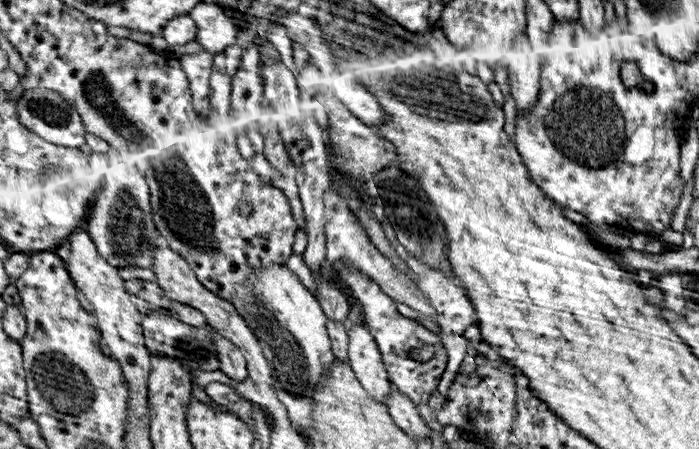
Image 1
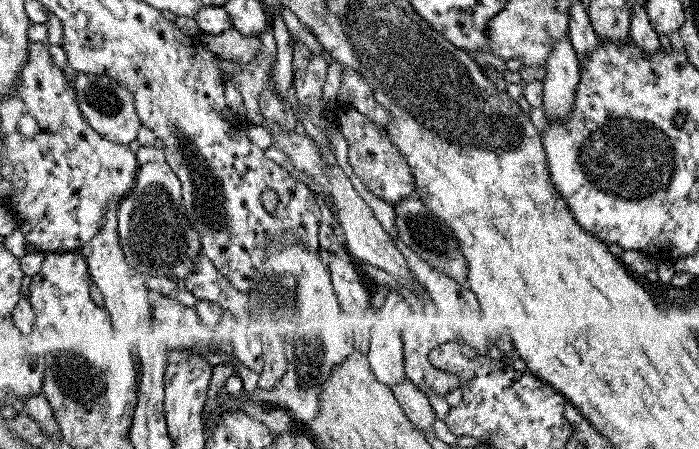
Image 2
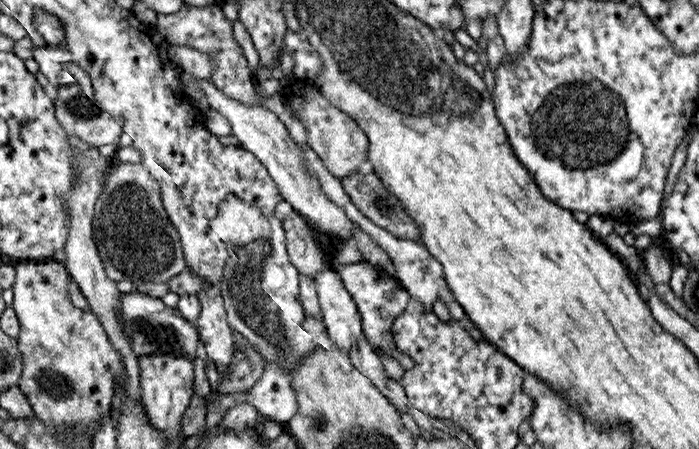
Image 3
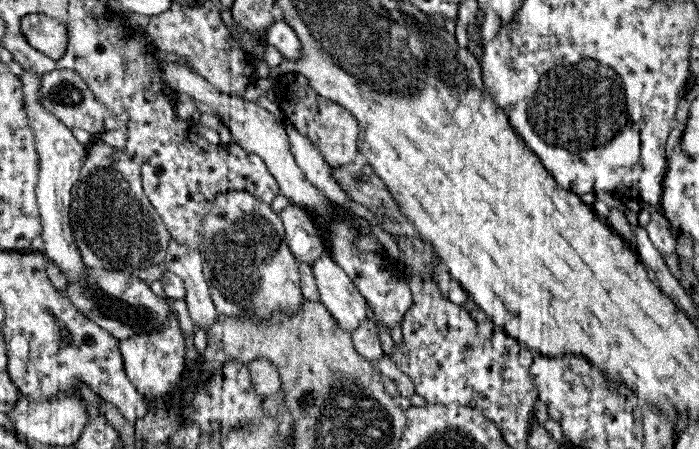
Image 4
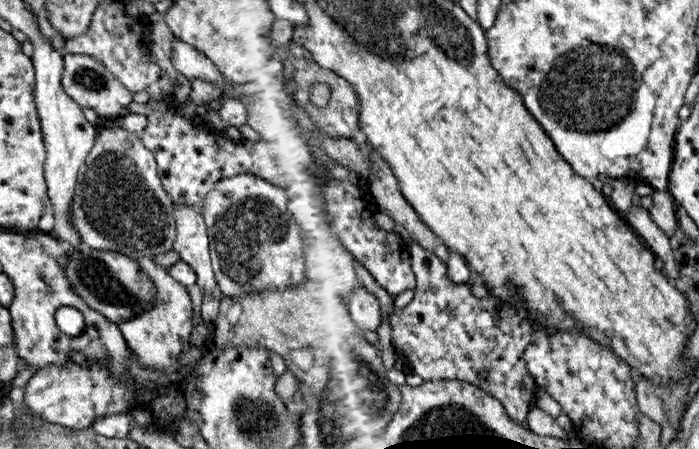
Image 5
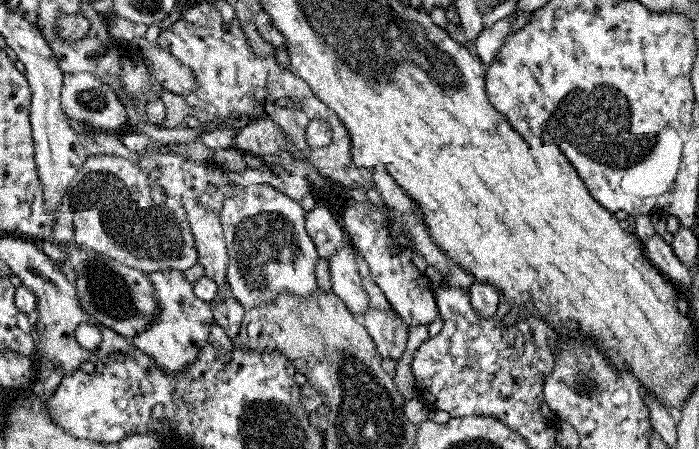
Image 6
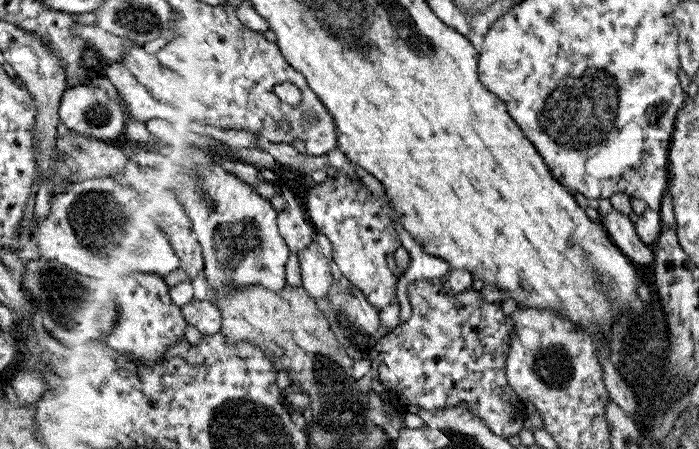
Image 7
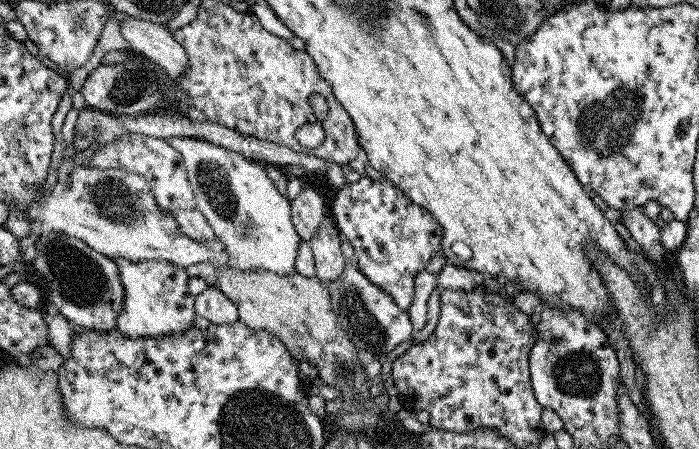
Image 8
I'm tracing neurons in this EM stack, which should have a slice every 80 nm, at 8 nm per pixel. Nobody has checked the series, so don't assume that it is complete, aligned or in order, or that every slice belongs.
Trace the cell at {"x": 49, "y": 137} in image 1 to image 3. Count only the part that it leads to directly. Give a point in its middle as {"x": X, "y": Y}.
{"x": 84, "y": 110}

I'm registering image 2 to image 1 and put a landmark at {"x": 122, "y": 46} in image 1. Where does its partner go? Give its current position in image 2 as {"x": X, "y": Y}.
{"x": 161, "y": 30}

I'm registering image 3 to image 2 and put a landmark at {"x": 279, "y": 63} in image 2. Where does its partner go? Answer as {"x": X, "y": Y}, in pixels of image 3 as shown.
{"x": 236, "y": 43}

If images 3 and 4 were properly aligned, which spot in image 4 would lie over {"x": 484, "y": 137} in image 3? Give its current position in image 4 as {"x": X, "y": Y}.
{"x": 478, "y": 124}

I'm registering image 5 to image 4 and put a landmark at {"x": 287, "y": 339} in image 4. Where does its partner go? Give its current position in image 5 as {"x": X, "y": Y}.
{"x": 291, "y": 330}

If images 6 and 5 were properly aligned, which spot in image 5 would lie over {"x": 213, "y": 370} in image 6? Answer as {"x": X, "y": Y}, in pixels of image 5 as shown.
{"x": 198, "y": 352}

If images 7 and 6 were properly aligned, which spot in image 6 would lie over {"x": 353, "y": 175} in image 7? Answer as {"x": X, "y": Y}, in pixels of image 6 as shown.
{"x": 392, "y": 184}

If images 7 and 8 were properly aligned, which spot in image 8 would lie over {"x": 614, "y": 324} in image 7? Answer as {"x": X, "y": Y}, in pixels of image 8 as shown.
{"x": 637, "y": 338}

